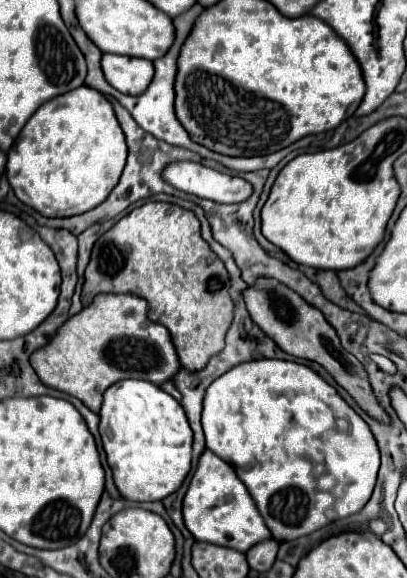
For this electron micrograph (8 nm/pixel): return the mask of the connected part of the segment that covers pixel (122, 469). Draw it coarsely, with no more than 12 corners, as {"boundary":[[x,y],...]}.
{"boundary":[[160,386],[104,392],[100,436],[122,498],[164,500],[192,460]]}

